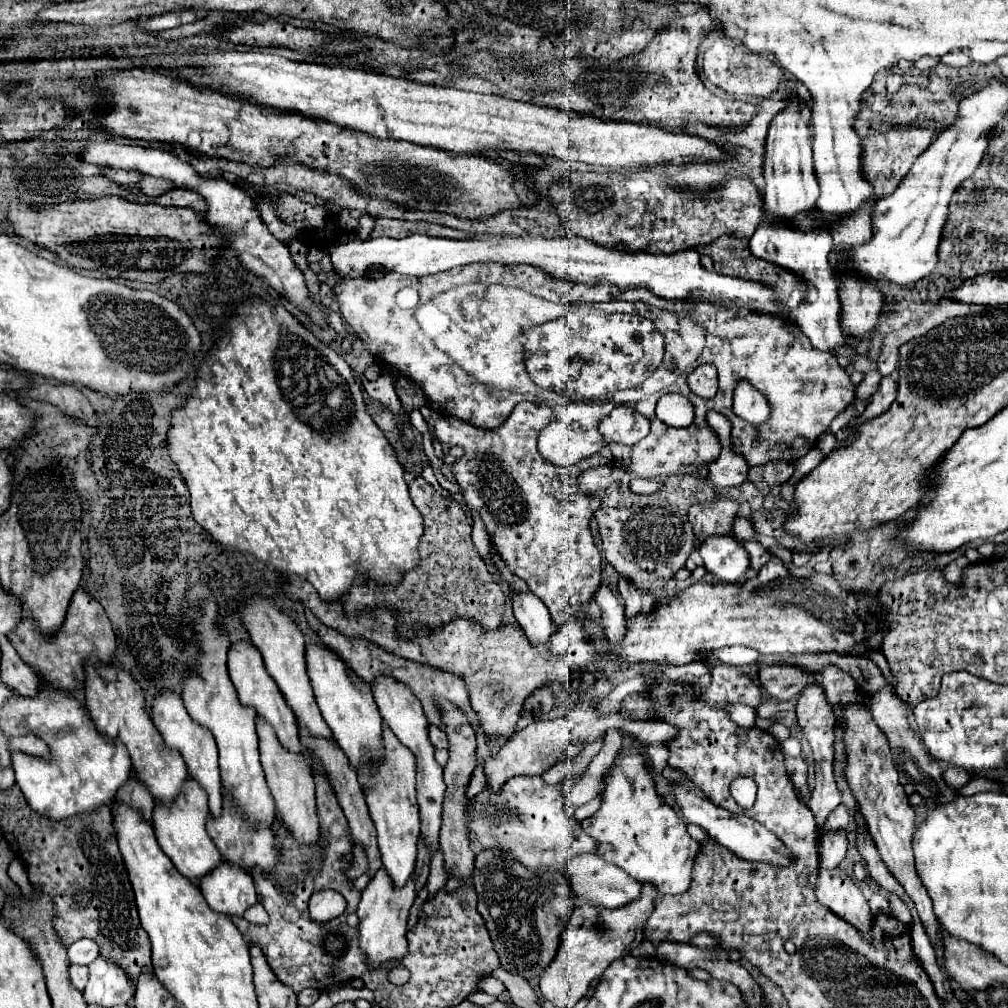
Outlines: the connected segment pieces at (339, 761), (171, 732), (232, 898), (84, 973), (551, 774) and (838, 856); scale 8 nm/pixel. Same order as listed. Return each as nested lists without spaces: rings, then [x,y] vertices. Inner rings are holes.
[[[299,727],[299,739],[301,739],[301,745],[303,749],[307,749],[327,771],[331,783],[333,783],[333,789],[337,793],[337,799],[339,799],[339,805],[349,821],[349,827],[351,827],[351,837],[355,843],[363,845],[365,851],[367,851],[367,857],[369,857],[369,875],[375,875],[377,869],[381,867],[381,859],[379,859],[379,849],[377,849],[377,833],[375,833],[375,823],[369,815],[369,809],[367,809],[367,803],[365,803],[365,797],[363,797],[363,789],[357,781],[357,771],[351,767],[349,759],[345,753],[341,753],[341,747],[333,741],[333,739],[323,739],[323,737],[313,737],[305,727]]]
[[[163,689],[157,693],[155,701],[153,701],[153,711],[151,711],[153,723],[155,727],[161,731],[165,745],[177,749],[189,769],[189,775],[207,791],[209,795],[209,811],[211,815],[219,815],[221,813],[221,777],[219,777],[219,763],[217,763],[217,743],[213,739],[213,735],[199,723],[195,723],[189,713],[185,711],[185,705],[181,701],[181,697],[177,693],[173,693],[171,689]]]
[[[219,863],[213,871],[203,875],[199,889],[213,911],[241,917],[257,903],[253,877],[233,863]]]
[[[73,965],[69,973],[71,973],[73,987],[77,987],[77,989],[83,991],[85,985],[87,985],[87,979],[89,979],[89,969],[85,965]]]
[[[565,760],[550,767],[542,774],[544,782],[548,785],[554,785],[562,782],[566,778],[566,774],[571,775],[572,762]]]
[[[837,829],[837,831],[827,831],[819,839],[819,865],[821,869],[835,869],[845,857],[847,851],[847,833]]]

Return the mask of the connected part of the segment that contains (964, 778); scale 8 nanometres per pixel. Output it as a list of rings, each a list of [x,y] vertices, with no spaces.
[[[949,767],[943,771],[943,781],[949,787],[963,787],[969,783],[969,779],[971,779],[971,773],[965,769],[959,769],[959,767]]]

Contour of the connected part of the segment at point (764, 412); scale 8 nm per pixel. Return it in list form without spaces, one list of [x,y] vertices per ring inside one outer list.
[[[739,381],[735,387],[735,401],[733,401],[733,411],[749,421],[751,425],[759,425],[765,419],[769,419],[769,403],[767,399],[747,381]]]

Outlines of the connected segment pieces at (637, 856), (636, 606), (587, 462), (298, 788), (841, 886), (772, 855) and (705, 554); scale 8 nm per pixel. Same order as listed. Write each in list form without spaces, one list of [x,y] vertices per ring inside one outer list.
[[[631,739],[631,747],[619,751],[619,757],[605,775],[599,811],[587,817],[581,827],[599,843],[597,853],[605,861],[617,865],[637,881],[655,883],[661,895],[677,895],[689,889],[691,869],[701,845],[689,837],[687,823],[657,793],[653,771],[665,769],[667,755],[669,751],[663,741],[641,745],[637,739]]]
[[[621,577],[617,591],[625,601],[625,617],[637,615],[639,611],[651,611],[653,609],[653,595],[635,587],[635,583],[629,583],[629,579]]]
[[[521,401],[513,409],[509,419],[497,429],[479,429],[455,417],[441,417],[433,425],[433,433],[443,445],[447,447],[461,445],[465,449],[465,455],[457,459],[453,465],[453,473],[457,483],[463,487],[463,497],[469,509],[481,513],[491,543],[495,545],[499,557],[509,565],[509,569],[517,577],[521,577],[527,583],[529,591],[533,591],[547,605],[553,623],[561,627],[561,623],[565,623],[571,615],[575,615],[579,619],[585,619],[585,623],[593,627],[593,635],[601,635],[601,627],[593,623],[593,617],[581,611],[581,605],[593,599],[593,587],[601,583],[601,551],[597,549],[589,527],[593,511],[599,505],[599,499],[595,499],[595,495],[581,493],[577,481],[585,469],[605,465],[613,461],[613,457],[609,453],[609,447],[605,447],[593,457],[583,459],[571,467],[559,467],[545,461],[537,451],[537,437],[539,431],[553,421],[555,413],[551,411],[549,405]]]
[[[257,717],[255,725],[257,725],[257,737],[259,737],[261,765],[267,775],[267,785],[271,789],[271,795],[275,799],[275,807],[277,807],[283,823],[289,827],[289,831],[295,835],[295,839],[299,843],[317,845],[321,839],[321,833],[319,833],[319,819],[315,813],[315,781],[311,775],[309,759],[303,753],[287,751],[279,743],[273,727],[265,719]]]
[[[841,869],[835,871],[819,871],[819,879],[815,885],[817,901],[833,911],[843,921],[851,923],[855,929],[867,933],[873,915],[867,899],[855,881],[851,881]]]
[[[673,787],[673,791],[677,795],[677,805],[679,805],[685,821],[703,827],[713,841],[717,841],[719,845],[729,849],[739,859],[761,861],[761,863],[769,863],[775,867],[787,867],[793,861],[793,853],[783,845],[783,841],[777,835],[773,835],[769,829],[765,829],[761,823],[757,823],[755,819],[751,819],[747,815],[735,815],[723,807],[717,807],[709,799],[699,799],[683,787]]]
[[[711,535],[697,549],[707,571],[721,583],[739,583],[749,567],[749,553],[733,535]]]

